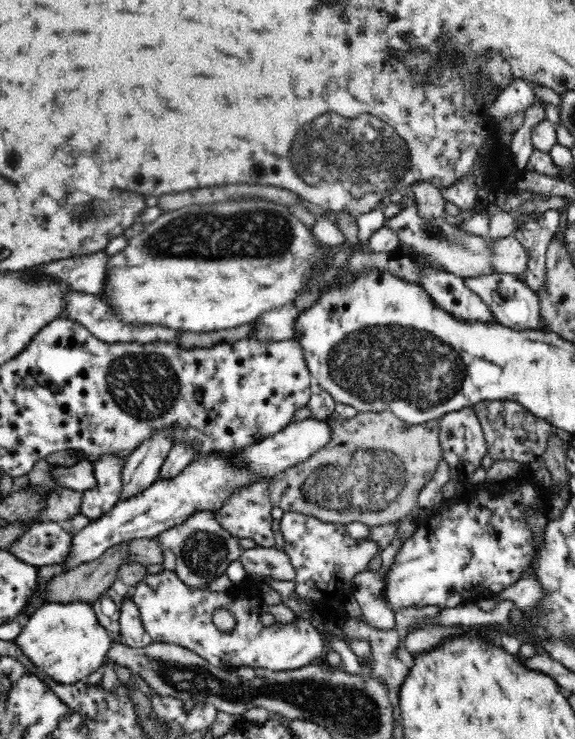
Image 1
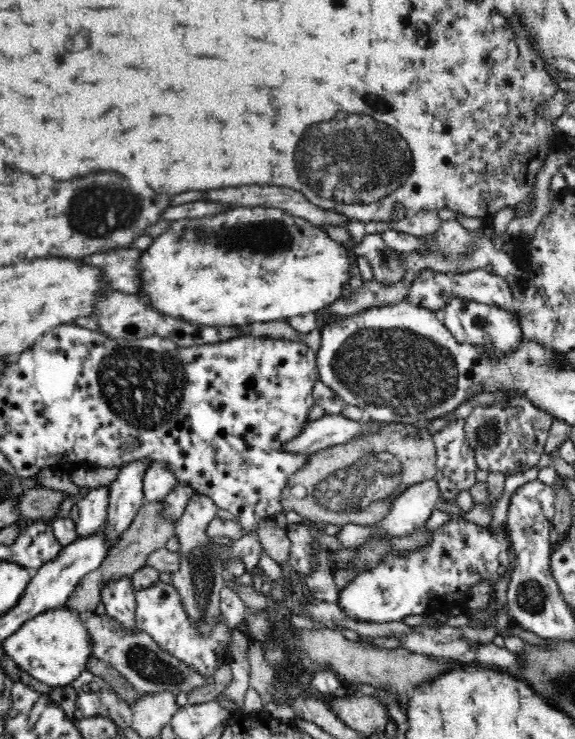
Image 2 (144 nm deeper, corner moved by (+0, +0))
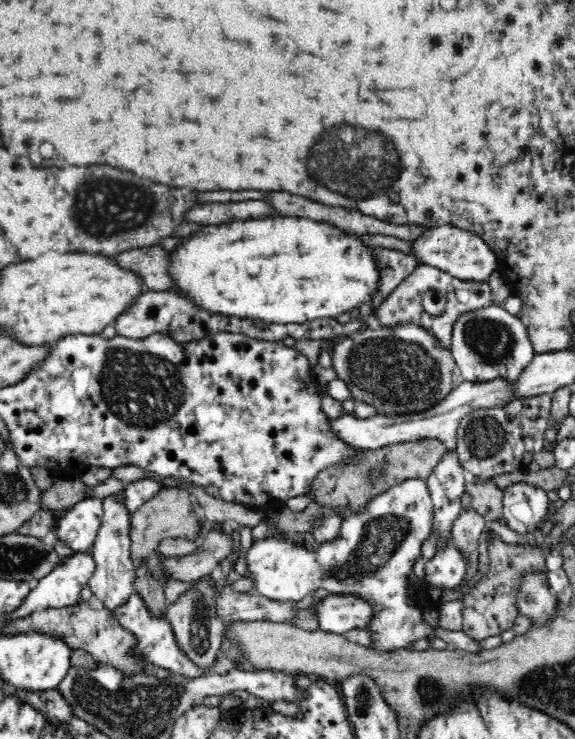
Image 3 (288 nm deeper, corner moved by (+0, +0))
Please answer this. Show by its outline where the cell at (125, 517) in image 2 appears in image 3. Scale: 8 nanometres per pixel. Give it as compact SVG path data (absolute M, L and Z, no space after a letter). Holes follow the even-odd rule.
M126 488L120 494L112 494L102 500L104 502L104 520L98 530L98 536L92 546L92 554L96 560L96 572L90 578L90 590L94 592L94 602L98 606L104 606L110 612L116 612L122 608L130 596L136 592L136 566L130 560L130 526L132 526L132 514L126 508Z

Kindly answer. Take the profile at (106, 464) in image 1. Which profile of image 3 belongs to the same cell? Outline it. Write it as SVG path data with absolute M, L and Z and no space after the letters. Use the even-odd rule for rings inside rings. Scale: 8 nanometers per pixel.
M96 498L80 500L56 520L56 536L72 552L92 550L104 520L104 502Z

